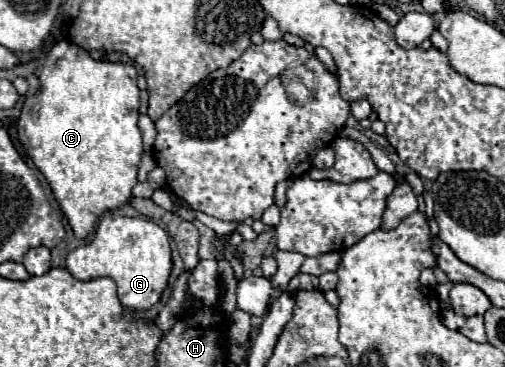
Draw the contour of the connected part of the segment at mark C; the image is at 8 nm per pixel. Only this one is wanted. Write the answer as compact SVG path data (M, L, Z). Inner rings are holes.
M62 39L50 49L38 75L40 91L24 101L22 115L18 119L18 139L26 147L34 165L48 179L54 197L78 239L84 239L92 233L94 223L104 211L126 205L132 197L130 189L136 185L138 165L144 151L138 129L140 89L136 77L138 71L134 65L96 61L86 49Z

